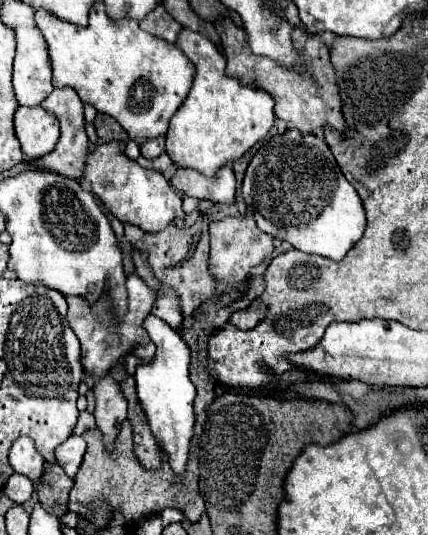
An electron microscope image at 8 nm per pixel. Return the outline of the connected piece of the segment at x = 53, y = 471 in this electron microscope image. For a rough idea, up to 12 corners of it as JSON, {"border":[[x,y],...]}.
{"border":[[45,464],[37,484],[41,506],[61,518],[69,512],[73,480]]}

